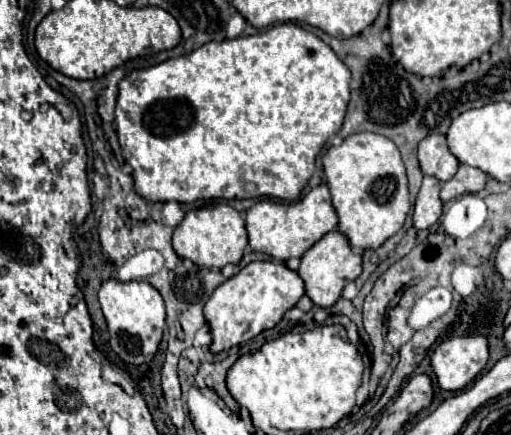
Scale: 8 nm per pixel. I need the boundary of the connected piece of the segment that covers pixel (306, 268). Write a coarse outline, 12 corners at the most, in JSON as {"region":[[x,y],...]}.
{"region":[[331,230],[303,254],[297,272],[321,308],[363,270],[361,252]]}

